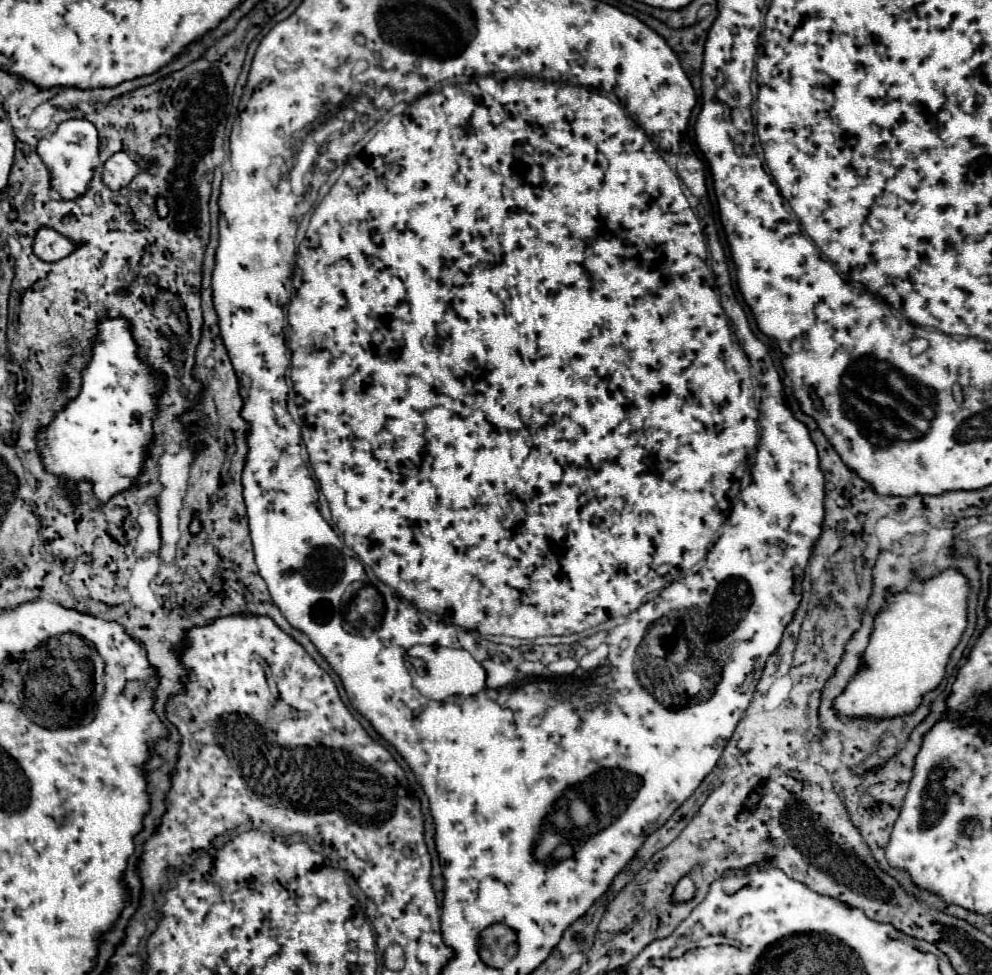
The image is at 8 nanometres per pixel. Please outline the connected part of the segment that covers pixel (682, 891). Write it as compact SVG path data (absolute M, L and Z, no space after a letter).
M685 876L685 878L681 878L681 880L679 880L679 884L677 884L677 888L675 888L673 898L675 898L675 900L685 902L685 900L689 900L689 896L693 896L693 892L695 892L693 880L691 880L689 876Z

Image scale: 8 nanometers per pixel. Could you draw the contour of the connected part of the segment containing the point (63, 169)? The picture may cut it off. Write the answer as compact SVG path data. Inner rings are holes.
M87 120L61 122L59 128L53 134L45 136L39 142L37 154L41 156L43 164L49 168L51 188L63 200L75 200L75 198L79 198L87 192L89 182L93 178L93 170L99 162L99 136L97 136L97 130Z

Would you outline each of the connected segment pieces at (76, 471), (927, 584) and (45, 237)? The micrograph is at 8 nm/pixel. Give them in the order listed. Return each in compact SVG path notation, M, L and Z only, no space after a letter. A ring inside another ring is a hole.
M103 316L97 322L91 358L81 372L79 396L69 400L49 426L37 430L41 462L49 474L65 480L61 490L73 502L79 502L79 482L89 482L101 504L137 482L153 448L153 420L163 386L165 376L139 358L131 322L123 316Z
M947 568L937 576L921 580L921 588L921 592L901 590L887 596L885 608L875 616L873 632L863 652L859 670L849 678L845 690L833 700L833 710L839 718L883 720L891 716L911 714L921 704L923 694L935 690L945 678L945 668L951 658L951 652L961 642L961 636L967 628L967 596L971 586L967 576L959 568Z
M41 228L35 236L33 252L45 262L57 262L57 260L69 256L77 246L79 246L79 242L73 242L71 238L59 234L55 230Z

